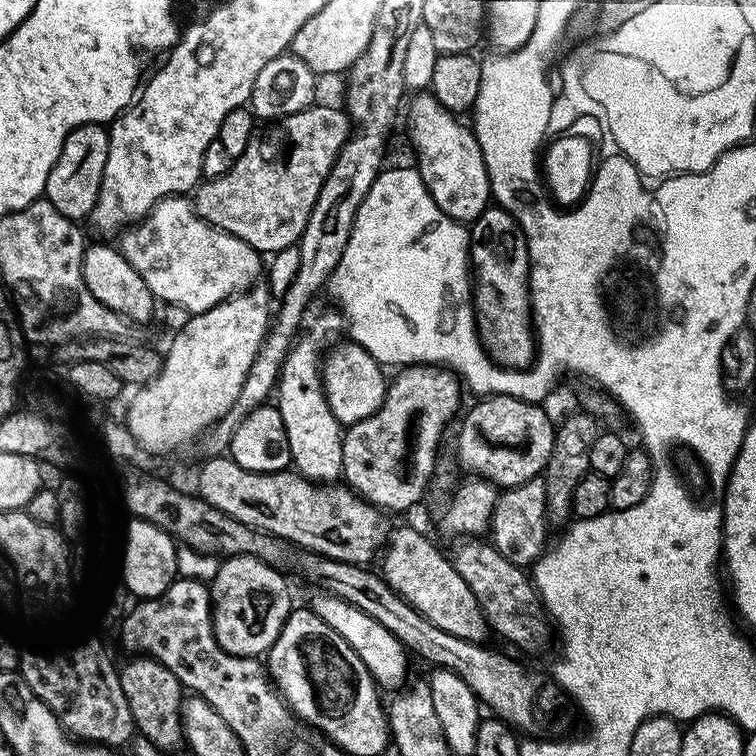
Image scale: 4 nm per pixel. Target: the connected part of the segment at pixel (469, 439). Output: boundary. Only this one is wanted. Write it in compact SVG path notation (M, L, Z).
M516 394L485 396L475 402L477 404L468 413L463 413L464 422L456 442L461 466L473 477L488 480L504 490L537 479L554 446L554 420L552 424L540 404L532 404Z

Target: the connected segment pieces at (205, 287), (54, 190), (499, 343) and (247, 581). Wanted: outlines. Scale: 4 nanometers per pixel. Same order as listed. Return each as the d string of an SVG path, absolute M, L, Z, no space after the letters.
M184 194L165 196L143 220L123 229L119 240L118 251L142 274L157 301L177 304L188 314L205 312L229 296L251 289L260 272L261 253L242 242L242 238L234 238L234 234L208 223Z
M83 124L64 139L58 162L54 162L50 178L46 178L44 196L61 214L66 214L66 218L84 222L91 217L106 170L108 133L109 129L103 124Z
M490 206L470 228L470 272L474 277L476 330L484 351L497 365L524 370L536 359L536 334L528 277L530 246L522 226L499 206Z
M230 556L223 563L216 577L210 580L212 632L224 652L263 657L274 646L278 634L282 634L288 615L294 610L288 584L284 581L285 573L256 556Z

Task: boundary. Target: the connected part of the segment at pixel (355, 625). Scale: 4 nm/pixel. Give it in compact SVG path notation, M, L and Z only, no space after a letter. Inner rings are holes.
M331 594L320 595L322 596L314 597L312 604L310 603L311 611L315 612L318 618L322 618L322 622L326 622L338 634L342 634L342 638L346 638L354 654L362 658L366 670L370 670L370 674L381 689L399 689L405 683L404 675L408 672L408 659L410 659L409 653L400 640L394 638L394 634L390 634L390 630L386 630L382 622L374 622L370 614L362 614L358 606Z

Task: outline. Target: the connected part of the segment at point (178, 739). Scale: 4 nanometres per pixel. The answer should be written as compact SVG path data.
M137 655L136 660L129 662L125 668L119 669L122 682L122 694L126 694L126 702L130 706L130 714L136 723L136 731L147 743L161 750L176 748L185 743L184 728L180 724L182 707L182 685L162 662L150 656Z

